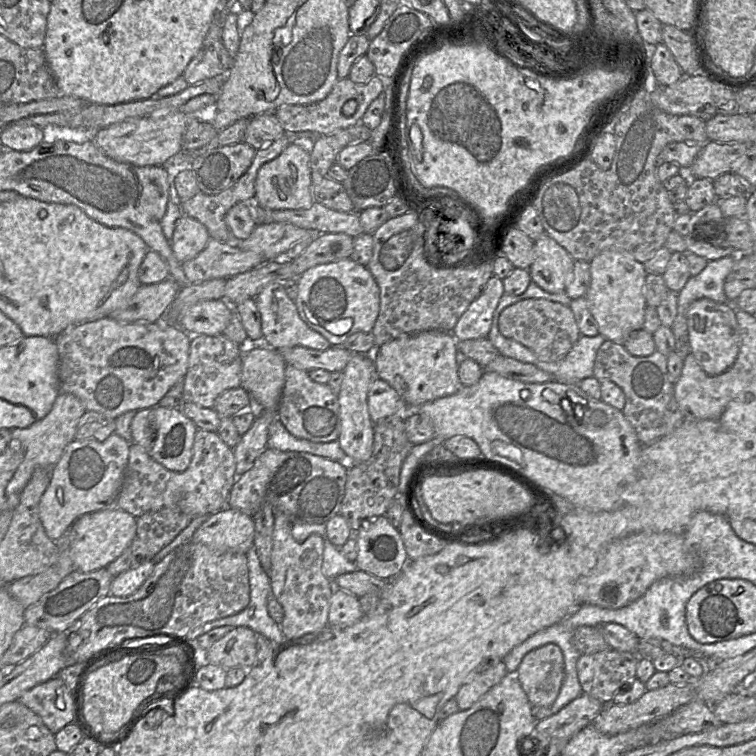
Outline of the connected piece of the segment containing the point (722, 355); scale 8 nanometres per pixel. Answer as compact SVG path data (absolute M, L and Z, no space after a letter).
M708 298L694 301L687 310L687 327L690 353L702 369L710 376L717 376L728 370L739 353L741 336L731 302L717 303Z

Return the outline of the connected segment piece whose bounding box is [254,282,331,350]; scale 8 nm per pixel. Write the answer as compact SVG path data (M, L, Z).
M268 284L255 298L256 306L261 314L261 328L265 344L274 349L286 349L302 346L315 350L326 350L330 342L319 332L311 329L301 319L295 302L289 298L282 284Z

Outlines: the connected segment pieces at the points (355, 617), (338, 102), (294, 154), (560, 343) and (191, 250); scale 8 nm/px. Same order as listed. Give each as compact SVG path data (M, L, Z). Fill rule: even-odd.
M335 588L330 599L328 625L348 627L363 617L359 599L355 595Z
M374 75L364 84L354 83L346 77L338 79L330 93L324 99L307 105L283 104L275 110L275 115L287 134L313 132L327 135L354 126L360 122L370 103L381 95L383 91L384 82L378 75ZM351 99L357 101L358 108L352 116L345 116L342 114L342 107Z
M290 143L275 159L260 167L255 180L254 203L263 209L309 209L314 202L310 154L301 145Z
M524 299L505 308L498 320L500 333L531 350L538 359L554 362L566 356L581 336L569 306L546 299Z
M182 216L176 223L171 249L179 263L196 257L207 245L210 239L206 227L194 218Z

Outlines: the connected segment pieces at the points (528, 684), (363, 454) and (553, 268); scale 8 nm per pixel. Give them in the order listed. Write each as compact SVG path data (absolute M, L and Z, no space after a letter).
M547 644L530 651L522 659L515 676L534 708L550 707L564 680L562 650Z
M354 353L342 371L343 380L339 391L338 400L340 406L340 434L338 442L352 463L367 461L373 452L374 430L368 409L368 391L371 383L376 378L376 367L373 362L373 354Z
M546 232L542 234L540 238L534 241L533 249L534 260L528 269L532 281L546 292L564 292L567 285L572 280L573 266L575 260Z

